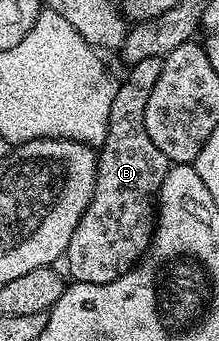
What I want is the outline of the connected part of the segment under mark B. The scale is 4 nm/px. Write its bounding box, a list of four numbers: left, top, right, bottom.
[65,58,171,284]

